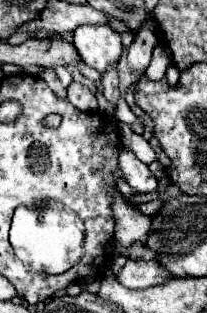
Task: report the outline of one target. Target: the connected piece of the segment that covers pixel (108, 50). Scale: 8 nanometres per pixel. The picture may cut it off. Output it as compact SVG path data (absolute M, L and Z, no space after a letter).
M107 24L79 26L75 30L73 44L83 62L99 72L105 72L121 58L121 36Z

